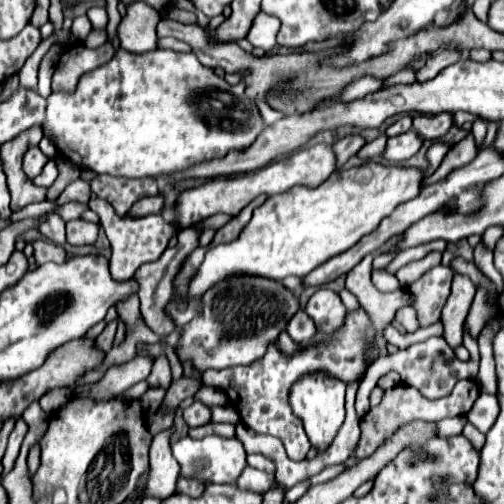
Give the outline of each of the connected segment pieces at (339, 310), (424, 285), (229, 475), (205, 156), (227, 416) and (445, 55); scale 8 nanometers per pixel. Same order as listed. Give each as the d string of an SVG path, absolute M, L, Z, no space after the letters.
M320 288L306 304L304 312L314 320L316 328L320 332L334 332L344 324L346 308L340 300L340 296L328 288Z
M438 264L408 288L416 296L414 308L418 312L418 320L422 326L428 326L440 320L442 304L446 304L450 296L452 276L454 272L450 266Z
M190 436L180 438L172 444L172 456L180 464L180 476L198 480L202 484L230 484L238 480L246 466L246 450L238 438L224 438L224 436L206 436L202 440L194 440Z
M118 48L116 56L98 66L96 70L84 74L76 86L74 92L54 92L48 96L48 106L46 106L46 120L44 120L44 136L56 146L56 150L66 156L70 162L74 162L78 168L86 168L86 170L94 170L96 174L110 174L110 176L124 176L124 178L146 178L146 176L162 176L162 174L170 174L176 170L184 170L192 164L198 164L202 160L212 160L212 158L220 158L226 156L228 150L232 148L246 148L250 146L256 136L264 130L264 122L258 114L256 104L246 96L244 92L244 82L230 86L224 78L216 76L214 70L202 66L198 62L198 58L194 54L182 54L182 52L174 52L174 50L154 50L154 52L146 52L146 54L132 54L126 52L122 48Z
M210 406L210 410L212 410L212 422L236 422L238 420L238 412L234 412L232 408Z
M446 48L446 50L440 50L438 54L434 54L418 72L416 72L416 78L418 82L426 82L426 80L432 80L434 76L440 74L440 70L444 70L446 66L450 64L456 64L458 60L466 58L466 52L458 50L458 48Z

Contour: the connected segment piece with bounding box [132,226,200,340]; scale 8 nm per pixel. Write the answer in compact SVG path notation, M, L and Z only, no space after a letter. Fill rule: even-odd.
M192 226L190 228L182 228L178 232L178 244L174 248L166 248L164 254L156 260L156 262L150 262L150 264L142 264L142 268L138 268L138 272L134 272L134 280L138 284L138 298L140 298L140 312L142 312L142 318L146 322L146 326L156 332L158 336L162 336L162 340L172 334L174 330L174 324L170 322L170 318L166 316L166 304L170 302L170 296L172 296L172 282L174 282L174 276L178 276L178 270L182 268L186 256L190 256L190 252L196 248L198 244L198 236L200 232L194 230Z

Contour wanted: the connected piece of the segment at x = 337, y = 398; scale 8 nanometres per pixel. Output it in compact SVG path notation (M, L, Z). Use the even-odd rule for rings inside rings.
M312 374L300 378L290 392L290 406L300 416L304 422L304 430L312 442L312 446L318 450L318 454L326 452L336 438L340 426L344 424L344 394L346 394L346 384L328 376L328 374Z

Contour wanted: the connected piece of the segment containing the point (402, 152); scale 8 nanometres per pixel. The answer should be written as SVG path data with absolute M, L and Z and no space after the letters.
M412 130L410 132L404 132L400 136L394 136L394 138L388 138L386 142L386 148L384 148L384 158L390 162L390 164L402 164L404 160L412 158L422 146L422 140L418 140L418 134L414 134Z

